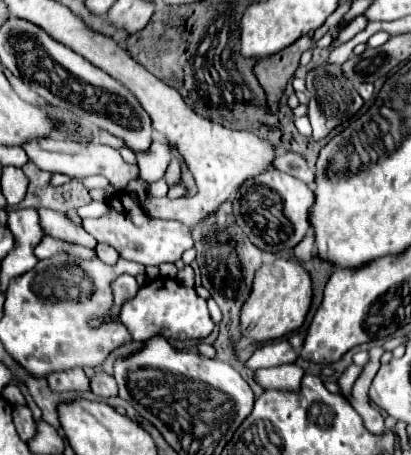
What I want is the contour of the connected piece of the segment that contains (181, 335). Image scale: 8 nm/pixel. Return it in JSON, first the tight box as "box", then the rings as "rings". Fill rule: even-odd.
{"box":[121,278,215,342],"rings":[[[155,278],[147,282],[147,286],[123,306],[121,322],[125,322],[137,342],[151,338],[153,334],[161,334],[167,340],[201,340],[215,328],[207,302],[199,298],[193,288],[187,288],[173,278]]]}

